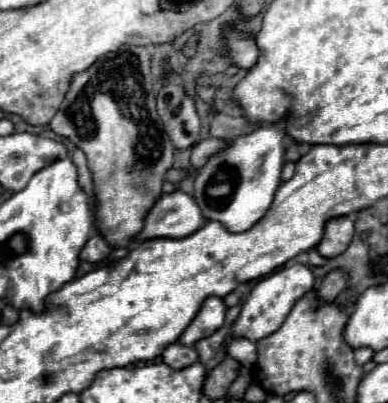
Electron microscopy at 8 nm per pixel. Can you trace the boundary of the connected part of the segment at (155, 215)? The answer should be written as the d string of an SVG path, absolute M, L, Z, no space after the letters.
M183 191L171 195L161 195L157 203L149 209L143 219L143 229L135 239L155 239L155 237L187 237L203 225L201 211L193 197Z

